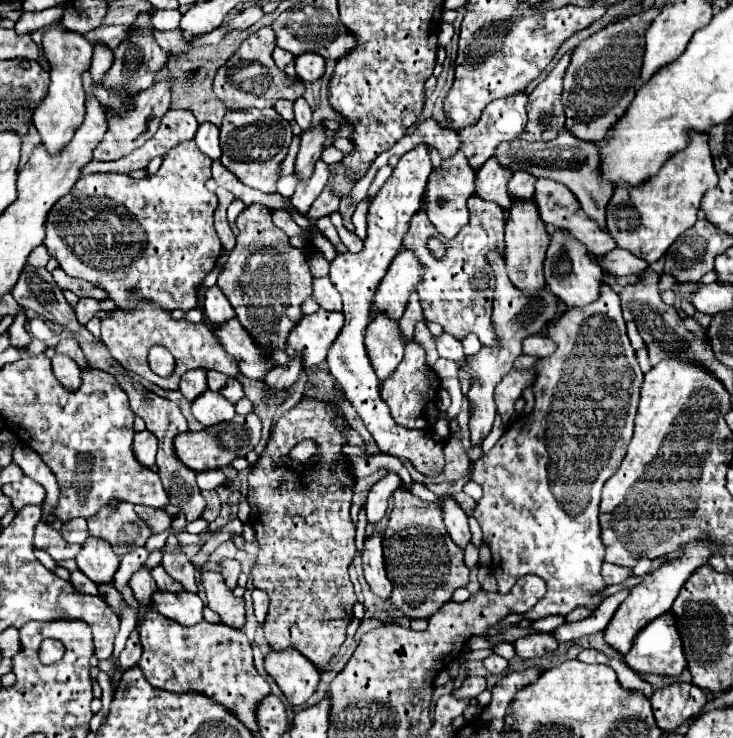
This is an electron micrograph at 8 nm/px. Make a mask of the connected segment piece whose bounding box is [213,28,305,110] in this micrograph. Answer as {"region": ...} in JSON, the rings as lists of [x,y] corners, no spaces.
{"region":[[[261,28],[259,32],[251,34],[247,40],[243,40],[241,48],[237,54],[219,68],[213,90],[217,98],[229,108],[229,110],[247,110],[247,108],[269,108],[275,106],[277,100],[291,100],[295,102],[297,98],[303,96],[305,92],[305,82],[299,78],[287,76],[283,70],[275,66],[273,60],[273,48],[275,48],[275,32],[271,28]]]}

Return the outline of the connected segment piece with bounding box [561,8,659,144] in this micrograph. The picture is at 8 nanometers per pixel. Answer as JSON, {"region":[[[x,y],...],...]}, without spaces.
{"region":[[[657,8],[645,10],[639,16],[633,14],[615,24],[609,24],[601,32],[583,40],[571,54],[569,68],[563,78],[563,108],[565,108],[565,128],[575,134],[575,138],[585,142],[601,142],[605,132],[625,114],[635,98],[637,84],[641,78],[643,62],[643,36],[651,26]]]}

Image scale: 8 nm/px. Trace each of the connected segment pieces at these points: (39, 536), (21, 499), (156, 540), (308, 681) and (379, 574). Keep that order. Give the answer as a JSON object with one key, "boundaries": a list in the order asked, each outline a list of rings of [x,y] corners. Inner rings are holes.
{"boundaries":[[[[43,520],[37,524],[35,528],[35,548],[47,550],[53,560],[67,560],[67,558],[75,558],[77,552],[81,550],[79,544],[69,544],[61,538],[61,534],[57,530],[53,530],[51,526],[47,526]]],[[[27,478],[21,482],[15,482],[15,484],[5,484],[1,490],[5,496],[11,498],[15,512],[19,512],[27,504],[41,506],[43,498],[45,498],[45,488],[39,486],[35,480],[27,480]]],[[[165,530],[165,532],[161,532],[161,534],[153,534],[153,536],[147,540],[147,544],[145,544],[147,552],[153,552],[153,550],[161,550],[161,548],[165,546],[165,540],[169,538],[169,534],[171,534],[171,530]]],[[[295,650],[271,652],[265,658],[267,674],[277,682],[291,706],[301,706],[317,690],[319,670]]],[[[373,534],[365,542],[363,550],[363,570],[365,570],[365,580],[371,588],[373,594],[377,594],[383,600],[389,600],[391,596],[391,582],[385,572],[385,562],[383,562],[383,548],[381,548],[381,536]]]]}

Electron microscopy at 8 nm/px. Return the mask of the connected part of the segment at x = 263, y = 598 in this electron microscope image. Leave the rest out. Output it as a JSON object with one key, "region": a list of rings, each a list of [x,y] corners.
{"region":[[[253,590],[251,592],[251,596],[253,596],[253,608],[255,608],[255,616],[257,616],[257,622],[265,622],[265,614],[267,614],[267,608],[269,608],[269,596],[267,596],[267,592],[263,592],[263,590]]]}

